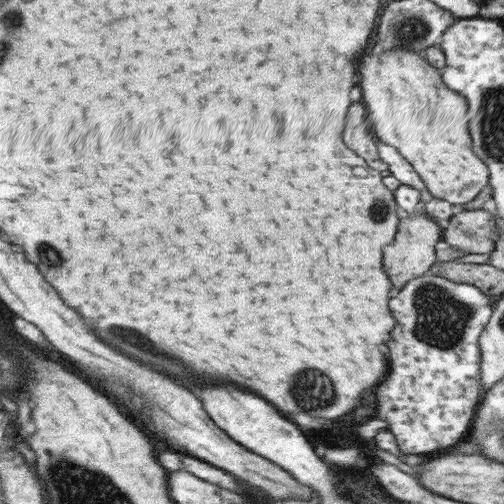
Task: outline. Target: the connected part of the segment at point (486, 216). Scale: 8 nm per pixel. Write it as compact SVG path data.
M483 209L456 210L448 218L442 240L465 254L491 253L499 238L498 221Z

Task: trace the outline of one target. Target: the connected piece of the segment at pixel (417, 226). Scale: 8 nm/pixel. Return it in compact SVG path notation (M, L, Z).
M418 211L417 216L407 216L407 218L398 218L397 232L393 236L393 242L385 246L383 254L383 270L389 272L387 276L393 278L393 288L399 290L407 281L411 281L417 276L423 276L427 270L433 266L435 254L433 246L439 240L439 226L431 222L429 218L421 216Z

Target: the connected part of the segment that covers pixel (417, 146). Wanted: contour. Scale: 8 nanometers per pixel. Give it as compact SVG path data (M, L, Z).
M391 48L387 52L381 52L377 58L371 58L367 54L365 62L361 62L360 102L363 102L365 110L368 110L369 122L372 122L373 134L378 140L395 147L401 156L411 163L433 198L445 200L457 208L471 202L487 184L488 167L471 150L465 118L465 98L449 90L443 84L440 71L428 63L423 53L411 52L409 48Z

